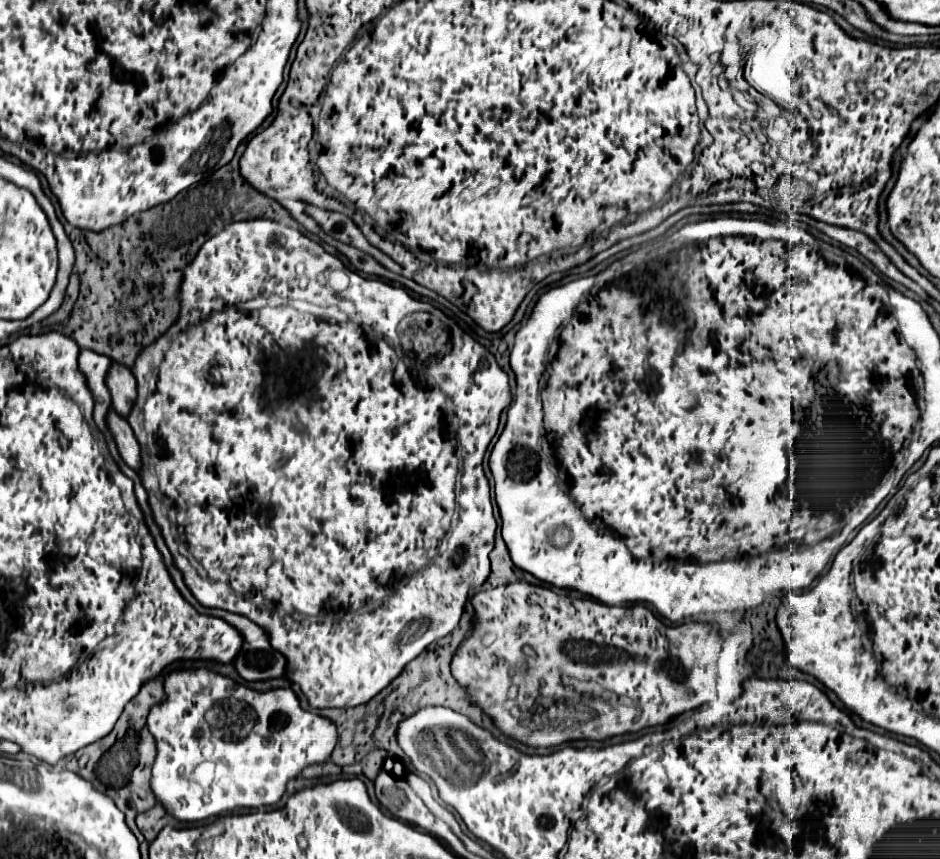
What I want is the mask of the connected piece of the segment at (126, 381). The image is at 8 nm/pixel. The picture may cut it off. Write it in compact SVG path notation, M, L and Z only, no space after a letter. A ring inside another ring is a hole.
M112 363L112 371L108 371L108 387L112 387L114 411L126 419L138 397L136 377L128 367L120 367L120 363Z

